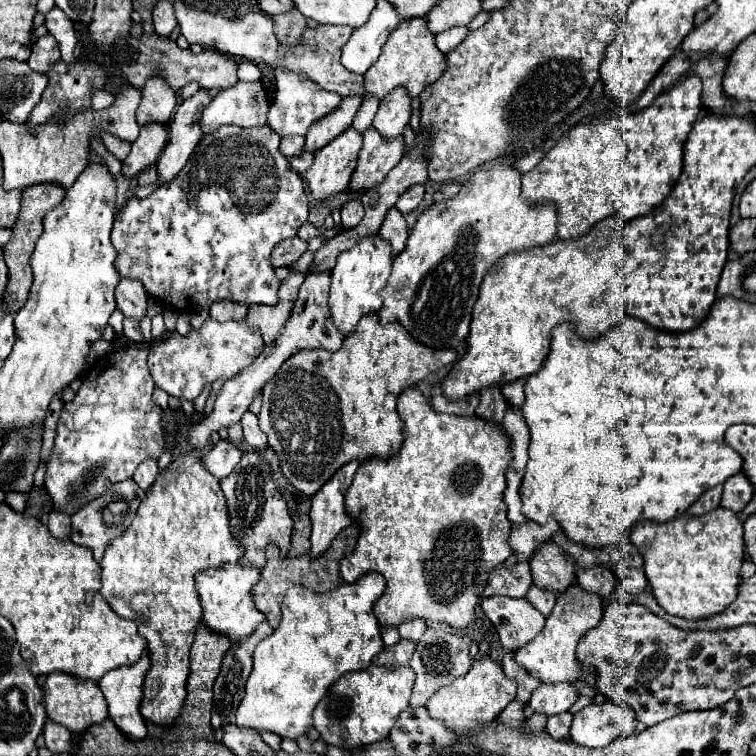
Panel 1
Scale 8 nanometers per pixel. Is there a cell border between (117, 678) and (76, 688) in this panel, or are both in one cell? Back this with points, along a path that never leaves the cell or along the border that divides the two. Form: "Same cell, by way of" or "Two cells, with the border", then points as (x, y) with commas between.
Two cells, with the border (98, 682), (98, 685), (100, 686), (102, 693), (104, 694), (104, 699), (106, 700), (108, 706), (108, 720)

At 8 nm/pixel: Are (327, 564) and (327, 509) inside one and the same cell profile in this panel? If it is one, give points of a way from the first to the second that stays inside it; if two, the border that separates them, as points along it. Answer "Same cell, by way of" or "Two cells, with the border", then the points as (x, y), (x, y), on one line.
Two cells, with the border (309, 554), (309, 556), (313, 560), (317, 559), (318, 557), (321, 557), (331, 547), (332, 541), (346, 527), (349, 527), (351, 524), (354, 523)

